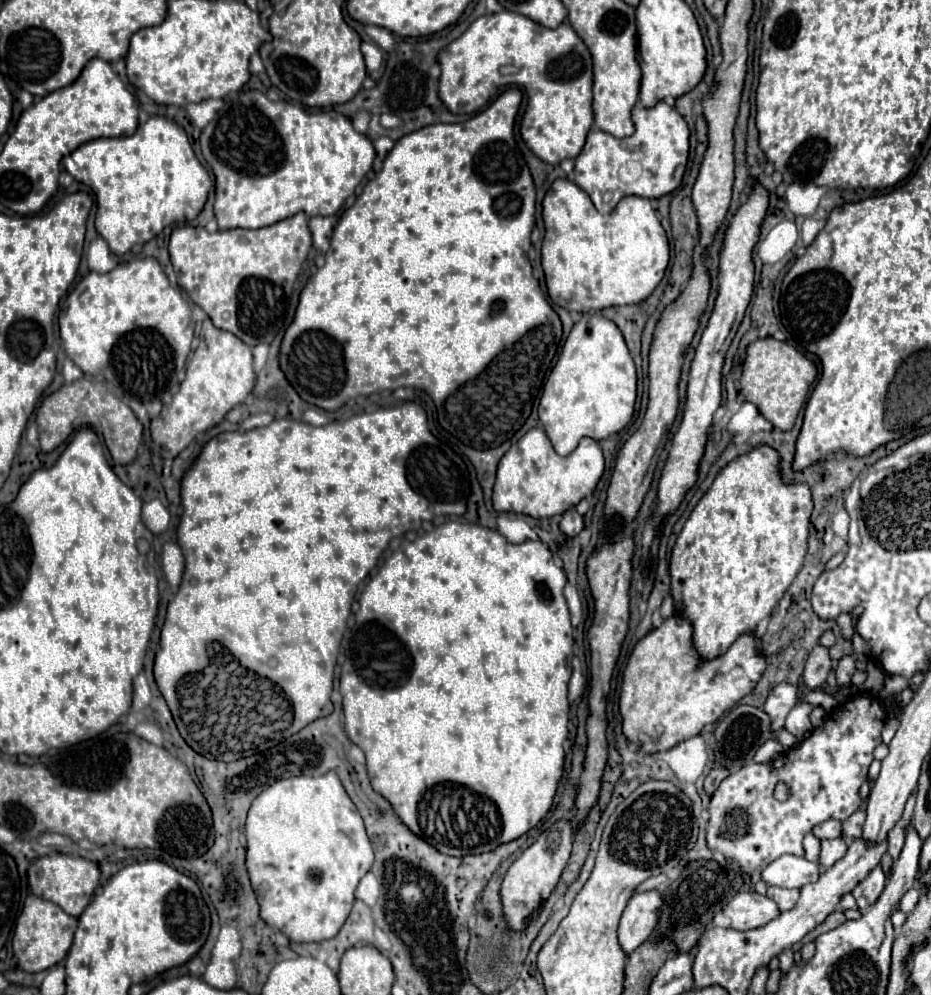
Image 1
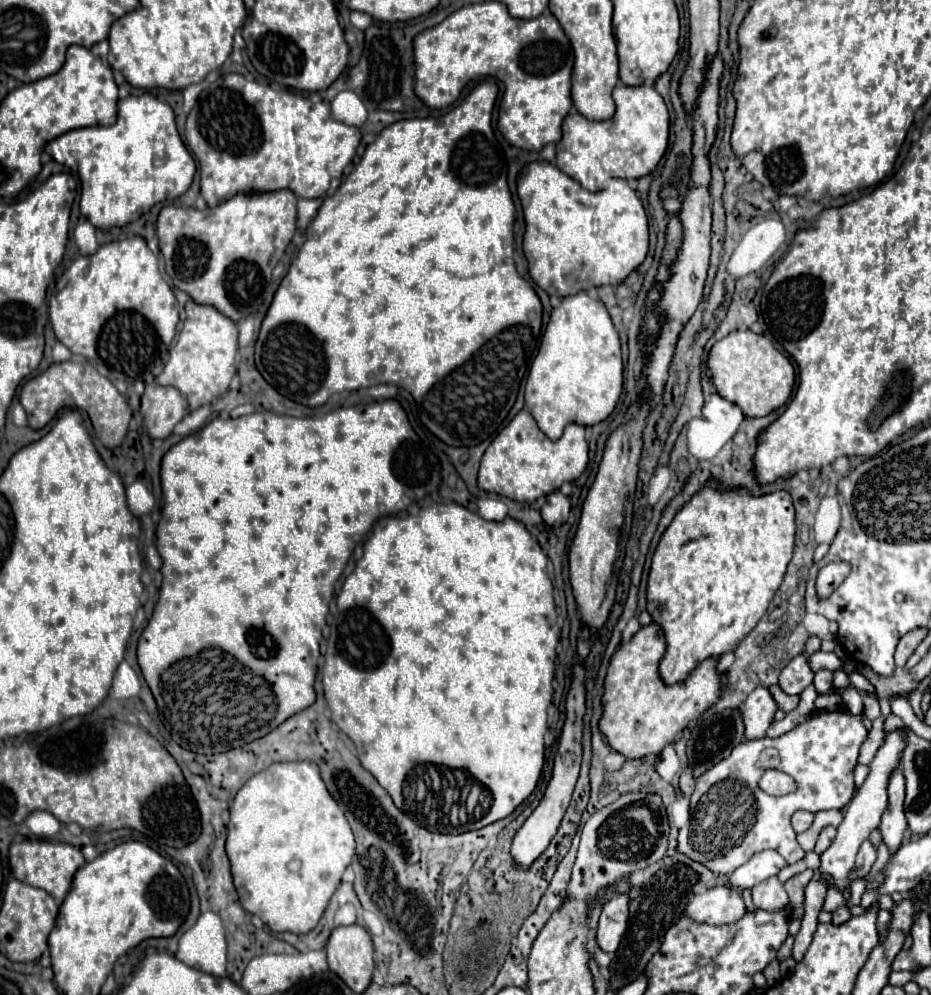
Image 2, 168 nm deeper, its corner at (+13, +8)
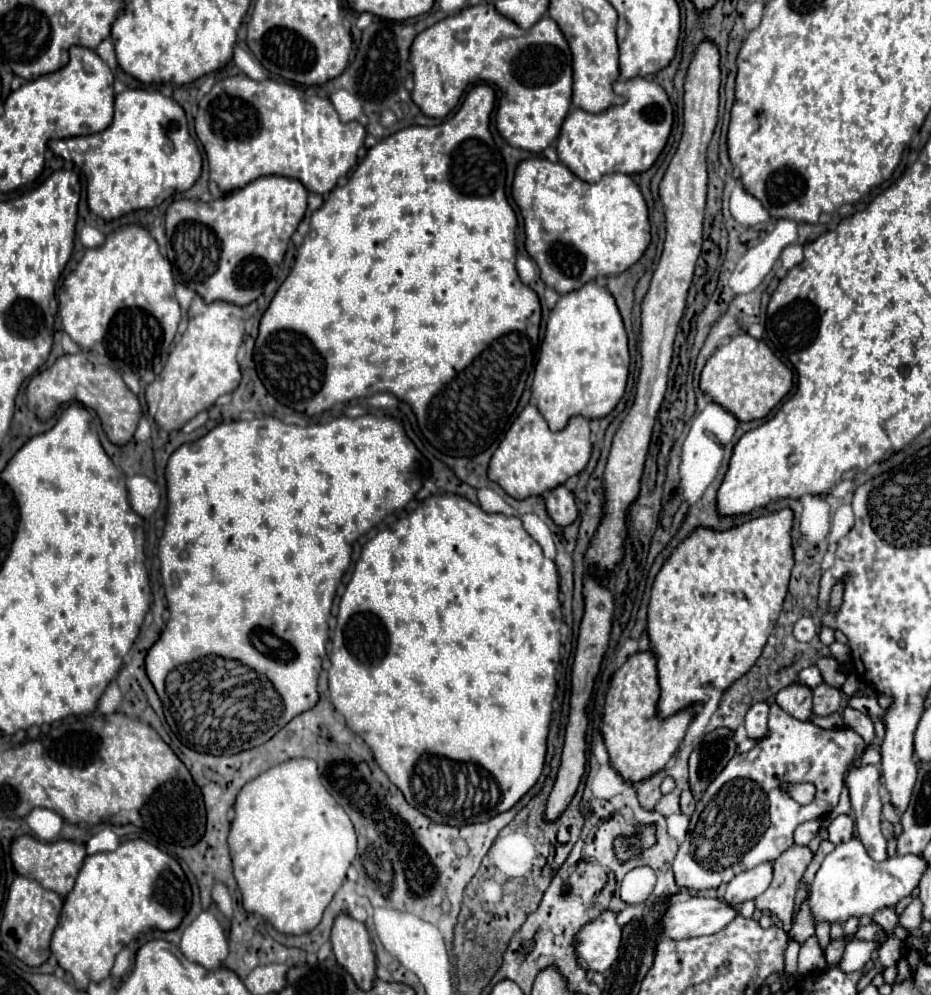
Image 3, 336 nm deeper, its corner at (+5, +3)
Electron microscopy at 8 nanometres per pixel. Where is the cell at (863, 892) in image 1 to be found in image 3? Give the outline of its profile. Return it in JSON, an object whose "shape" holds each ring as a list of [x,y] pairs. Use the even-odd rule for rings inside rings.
{"shape":[[[853,765],[845,773],[849,789],[851,811],[855,817],[857,837],[875,861],[887,859],[887,841],[879,829],[881,797],[879,797],[879,769],[875,765]]]}

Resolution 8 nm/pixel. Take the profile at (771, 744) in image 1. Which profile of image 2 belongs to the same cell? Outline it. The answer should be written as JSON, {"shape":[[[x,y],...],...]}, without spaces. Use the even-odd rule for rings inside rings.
{"shape":[[[759,686],[757,690],[753,690],[753,694],[749,694],[741,706],[741,714],[745,720],[745,738],[747,740],[763,738],[765,730],[773,722],[775,712],[777,702],[773,700],[769,688]]]}

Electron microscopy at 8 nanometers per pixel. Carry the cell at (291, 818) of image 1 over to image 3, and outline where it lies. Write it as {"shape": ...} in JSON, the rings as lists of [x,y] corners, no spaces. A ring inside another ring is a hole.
{"shape":[[[291,759],[249,781],[237,795],[229,849],[249,913],[265,917],[279,933],[313,931],[357,855],[353,823],[327,793],[313,759]]]}

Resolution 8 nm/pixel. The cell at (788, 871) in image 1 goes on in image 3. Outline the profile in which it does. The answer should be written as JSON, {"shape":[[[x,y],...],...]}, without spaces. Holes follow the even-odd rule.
{"shape":[[[761,863],[749,871],[743,871],[727,883],[723,899],[731,907],[739,907],[743,901],[749,901],[749,899],[755,899],[757,895],[761,895],[769,887],[771,877],[773,877],[771,863]]]}

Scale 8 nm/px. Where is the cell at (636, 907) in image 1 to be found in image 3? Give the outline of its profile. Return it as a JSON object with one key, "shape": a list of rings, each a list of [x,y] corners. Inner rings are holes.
{"shape":[[[603,911],[577,933],[577,963],[581,963],[587,973],[603,973],[615,963],[621,943],[621,927],[615,917],[613,911]]]}

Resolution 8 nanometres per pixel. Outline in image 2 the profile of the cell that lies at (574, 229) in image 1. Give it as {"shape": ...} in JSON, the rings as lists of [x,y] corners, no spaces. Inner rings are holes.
{"shape":[[[533,162],[519,176],[517,190],[525,214],[523,252],[529,262],[529,276],[549,296],[565,298],[565,294],[577,294],[581,290],[589,290],[591,286],[619,286],[643,264],[649,252],[647,214],[627,180],[613,178],[605,190],[593,194],[583,190],[579,182],[563,174],[555,164]]]}

